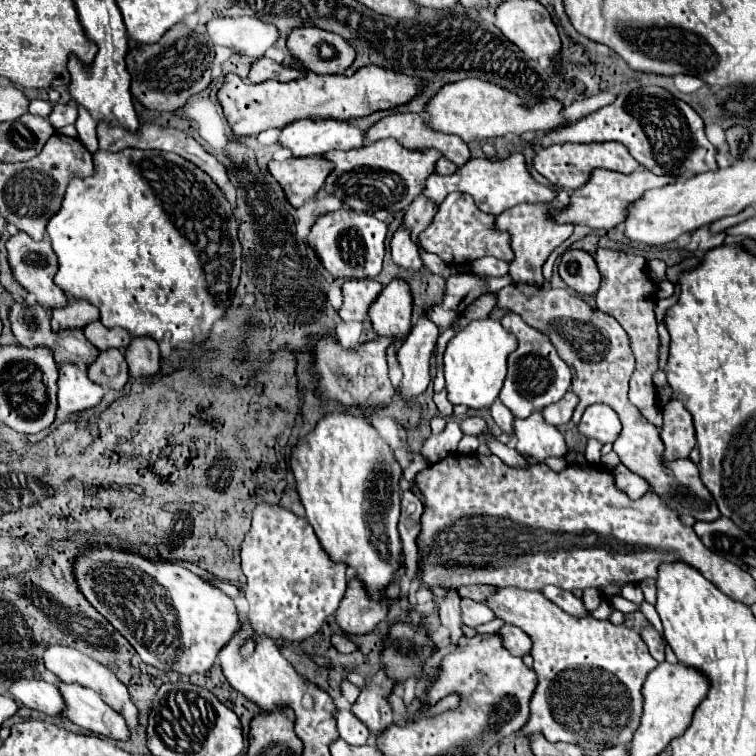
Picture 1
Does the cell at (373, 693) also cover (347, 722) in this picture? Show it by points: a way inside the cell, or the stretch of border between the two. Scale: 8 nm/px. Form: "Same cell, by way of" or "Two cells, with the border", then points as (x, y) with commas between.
Two cells, with the border (350, 710), (370, 731), (371, 740)

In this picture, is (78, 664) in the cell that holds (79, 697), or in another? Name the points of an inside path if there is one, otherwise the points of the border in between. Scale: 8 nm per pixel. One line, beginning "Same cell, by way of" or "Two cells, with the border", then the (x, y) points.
Two cells, with the border (59, 680), (63, 683), (76, 683), (78, 686), (91, 688), (98, 692), (102, 700), (112, 707), (112, 710), (118, 711), (125, 718), (129, 730)

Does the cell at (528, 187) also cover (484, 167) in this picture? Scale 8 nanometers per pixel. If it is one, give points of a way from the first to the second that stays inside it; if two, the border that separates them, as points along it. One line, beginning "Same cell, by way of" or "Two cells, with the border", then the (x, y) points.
Same cell, by way of (503, 177)

